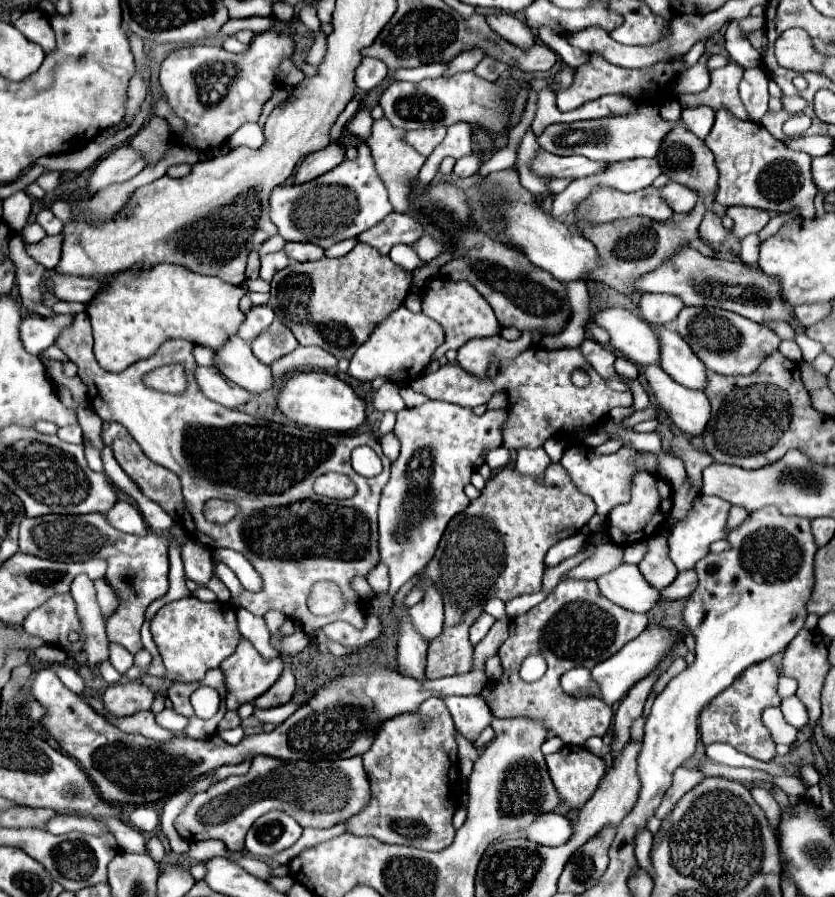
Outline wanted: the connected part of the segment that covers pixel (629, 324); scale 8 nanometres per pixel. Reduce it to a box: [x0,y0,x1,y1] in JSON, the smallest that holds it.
[592,308,658,366]

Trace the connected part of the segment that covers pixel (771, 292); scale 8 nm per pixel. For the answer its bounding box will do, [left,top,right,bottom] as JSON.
[632,246,792,322]

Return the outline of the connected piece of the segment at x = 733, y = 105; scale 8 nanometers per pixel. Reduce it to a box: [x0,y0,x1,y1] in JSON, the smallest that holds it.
[674,62,748,120]

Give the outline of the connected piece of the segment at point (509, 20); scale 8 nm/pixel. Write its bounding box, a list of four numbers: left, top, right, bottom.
[486,12,534,48]

